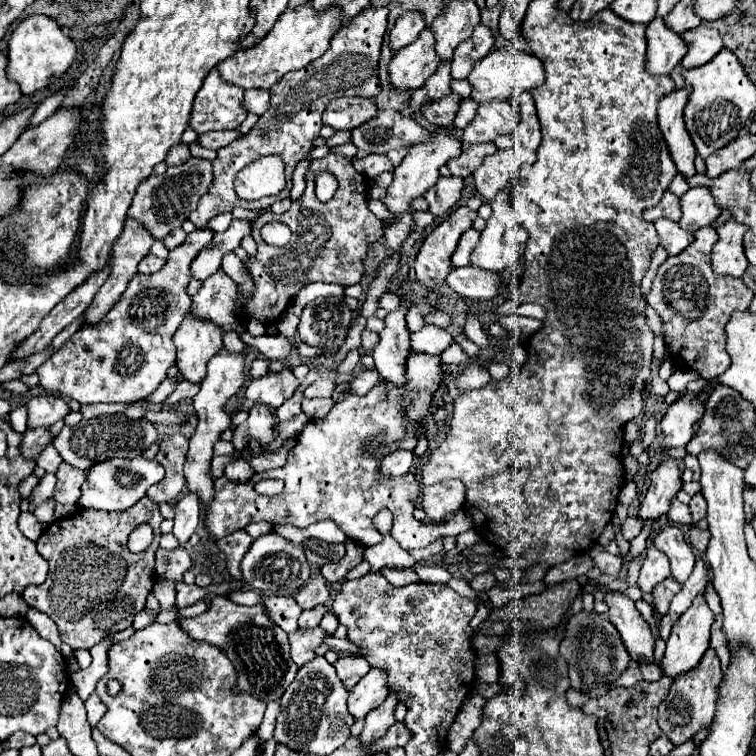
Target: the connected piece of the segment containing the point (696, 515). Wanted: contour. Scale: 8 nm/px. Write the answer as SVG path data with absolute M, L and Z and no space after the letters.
M702 494L692 496L692 500L690 500L690 514L692 514L692 526L698 524L706 516L706 500L702 498Z

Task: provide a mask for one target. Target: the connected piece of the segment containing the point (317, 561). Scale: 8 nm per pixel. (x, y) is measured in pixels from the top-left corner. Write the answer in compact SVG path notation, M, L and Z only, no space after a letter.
M306 538L302 546L312 566L324 566L328 562L338 562L344 556L344 544L328 544L318 538Z

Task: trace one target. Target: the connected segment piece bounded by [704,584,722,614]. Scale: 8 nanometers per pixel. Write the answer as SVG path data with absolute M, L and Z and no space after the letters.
M710 584L706 586L704 598L706 598L706 602L708 602L708 608L710 608L714 614L720 614L720 612L722 612L722 608L720 608L720 598L718 598L716 590L714 590Z

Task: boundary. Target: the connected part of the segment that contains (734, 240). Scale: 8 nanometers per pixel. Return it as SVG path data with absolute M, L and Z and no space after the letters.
M728 220L724 226L716 228L718 242L712 248L712 270L722 276L740 278L748 268L748 260L742 250L742 238L746 226L734 220Z

